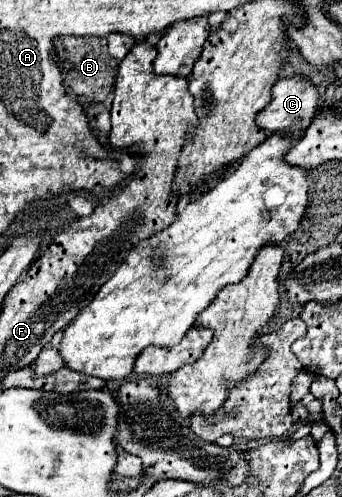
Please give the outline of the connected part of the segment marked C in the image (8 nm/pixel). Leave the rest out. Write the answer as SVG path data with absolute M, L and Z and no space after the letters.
M294 75L290 79L280 79L274 87L272 87L272 103L258 113L258 119L256 119L256 125L266 129L268 133L288 133L288 135L294 135L298 137L300 131L304 131L316 111L318 111L318 89L312 85L310 79L306 79L304 75Z

